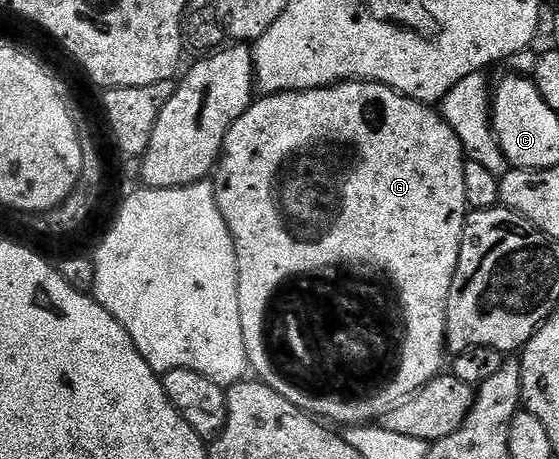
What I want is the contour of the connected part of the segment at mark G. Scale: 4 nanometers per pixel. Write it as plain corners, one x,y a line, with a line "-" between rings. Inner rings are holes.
339,82
336,86
324,86
318,90
292,90
286,94
267,94
258,97
254,101
253,105
250,106
247,112
243,112
243,116
239,116
239,120
235,120
233,127
227,132
225,137
225,148
221,151
221,157
219,159
219,165
215,170
215,189
217,191
217,203
219,204
219,212
223,212
223,220
227,224
227,228
231,232
233,237
233,243
235,244
235,256
237,257
237,279
239,280
239,324
243,324
243,344
247,348
247,356
249,357
249,365
251,367
252,373
256,375
260,381
268,384
273,390
279,392
279,396
284,398
290,398
295,404
295,408
299,408
304,412
304,414
311,414
314,418
318,420
324,420
326,423
332,424
337,428
348,428
350,426
363,426
366,424
376,423
378,420
384,419
387,412
391,412
395,407
397,407
400,402
405,402
411,395
413,395
417,390
422,390
423,387
427,385
430,380
437,377
438,374
442,373
444,364
447,362
447,347
445,344
445,309
449,303
449,293
451,292
451,284
453,283
453,277
455,276
455,268
457,267
457,261
459,260
459,248
461,247
461,241
463,240
463,228
465,227
465,216
467,213
467,188
463,184
463,168
466,163
466,155
464,146
461,143
459,136
452,130
451,126
445,122
445,119
432,105
426,104
424,102
416,102
413,98
408,98
403,96
399,92
395,92
391,87
384,86
381,82
-
341,266
374,266
377,270
382,270
387,277
393,281
393,286
397,289
397,298
401,301
400,313
403,315
403,341
401,342
401,353
399,355
399,361
397,364
396,371
392,378
388,382
384,383
374,393
372,396
362,397
360,400
342,400
337,396
311,396
310,391
304,388
293,388
293,391
289,391
288,385
283,385
283,378
280,373
273,374
273,362
269,359
269,350
265,347
265,313
269,310
269,302
274,301
275,295
280,291
281,287
285,285
286,282
294,279
300,278
302,276
308,276
310,274
315,274
318,272
329,272
334,268
345,268

